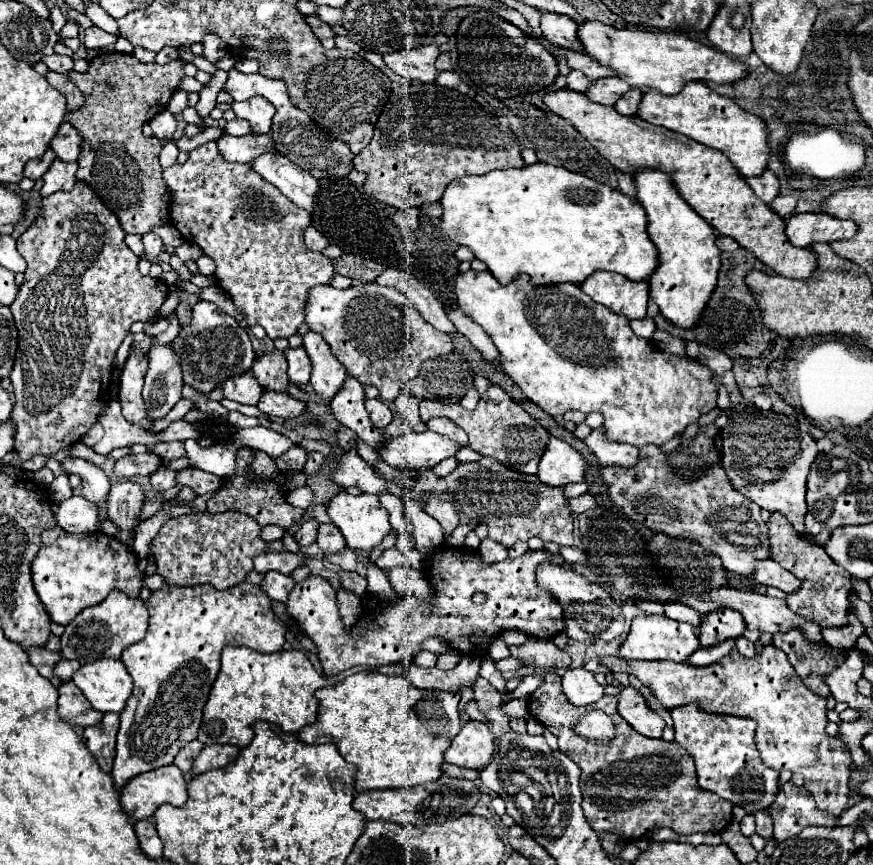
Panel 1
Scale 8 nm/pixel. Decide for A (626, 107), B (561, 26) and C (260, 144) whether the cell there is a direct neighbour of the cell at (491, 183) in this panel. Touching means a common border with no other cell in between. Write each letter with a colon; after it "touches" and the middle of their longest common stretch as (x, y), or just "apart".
A: apart
B: apart
C: apart

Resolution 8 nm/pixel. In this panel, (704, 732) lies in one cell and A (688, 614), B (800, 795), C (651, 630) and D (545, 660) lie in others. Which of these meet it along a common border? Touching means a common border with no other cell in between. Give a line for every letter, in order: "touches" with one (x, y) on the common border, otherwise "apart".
A: apart
B: touches (775, 797)
C: apart
D: apart

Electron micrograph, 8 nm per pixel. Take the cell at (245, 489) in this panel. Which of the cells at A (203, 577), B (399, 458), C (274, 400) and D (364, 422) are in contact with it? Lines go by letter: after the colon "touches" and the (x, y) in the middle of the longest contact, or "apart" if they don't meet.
A: touches (237, 512)
B: apart
C: apart
D: apart

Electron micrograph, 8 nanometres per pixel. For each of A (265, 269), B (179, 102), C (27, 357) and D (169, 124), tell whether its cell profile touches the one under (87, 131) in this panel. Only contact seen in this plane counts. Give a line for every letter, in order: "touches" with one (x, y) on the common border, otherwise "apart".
A: touches (163, 178)
B: touches (171, 97)
C: touches (104, 204)
D: touches (156, 114)

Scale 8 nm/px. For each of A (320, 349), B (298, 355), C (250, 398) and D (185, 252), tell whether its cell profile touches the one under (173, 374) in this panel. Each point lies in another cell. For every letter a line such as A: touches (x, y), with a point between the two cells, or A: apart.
A: apart
B: apart
C: apart
D: apart

